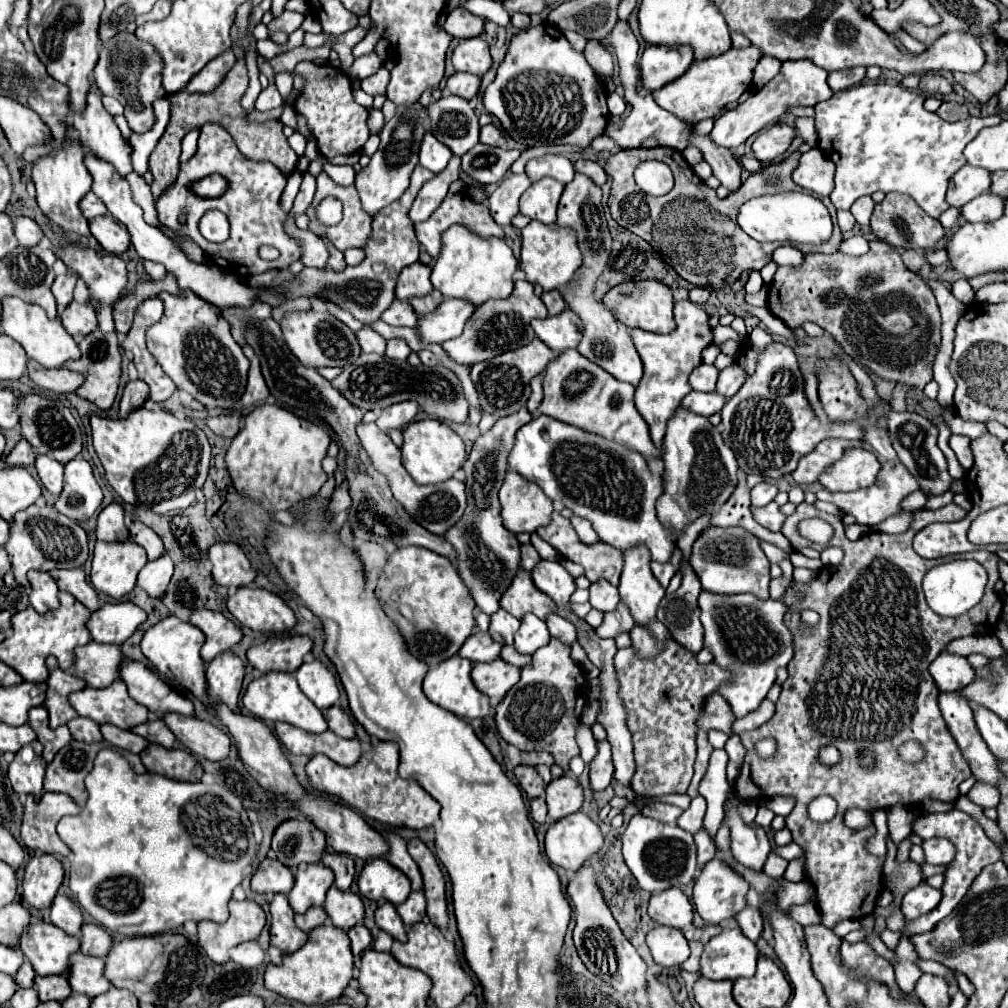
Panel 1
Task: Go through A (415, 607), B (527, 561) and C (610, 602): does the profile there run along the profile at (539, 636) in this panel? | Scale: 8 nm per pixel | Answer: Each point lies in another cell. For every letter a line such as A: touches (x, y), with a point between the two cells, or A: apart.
A: apart
B: apart
C: apart

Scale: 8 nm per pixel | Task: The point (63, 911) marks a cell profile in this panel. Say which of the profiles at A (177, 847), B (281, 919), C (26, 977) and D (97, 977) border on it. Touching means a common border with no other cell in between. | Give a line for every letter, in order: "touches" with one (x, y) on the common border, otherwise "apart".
A: touches (79, 904)
B: apart
C: apart
D: apart

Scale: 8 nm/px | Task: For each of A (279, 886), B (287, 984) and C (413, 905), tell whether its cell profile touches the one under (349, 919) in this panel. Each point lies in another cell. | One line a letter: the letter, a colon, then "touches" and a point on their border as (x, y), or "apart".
A: apart
B: touches (337, 926)
C: apart

